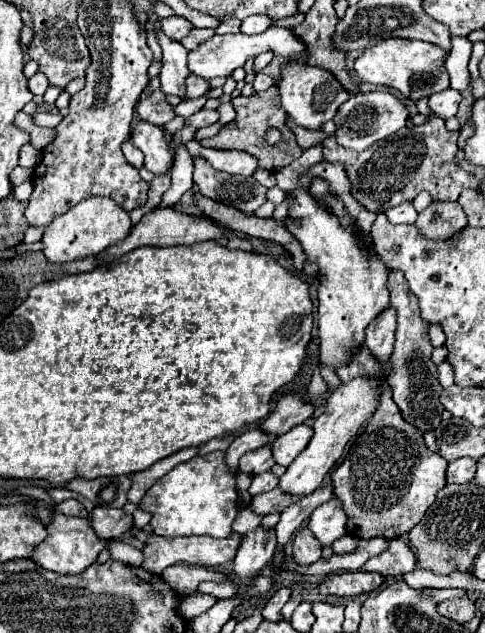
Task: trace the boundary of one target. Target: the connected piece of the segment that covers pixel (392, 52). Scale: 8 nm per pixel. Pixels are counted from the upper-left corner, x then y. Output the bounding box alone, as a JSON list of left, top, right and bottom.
[352,38,448,100]

